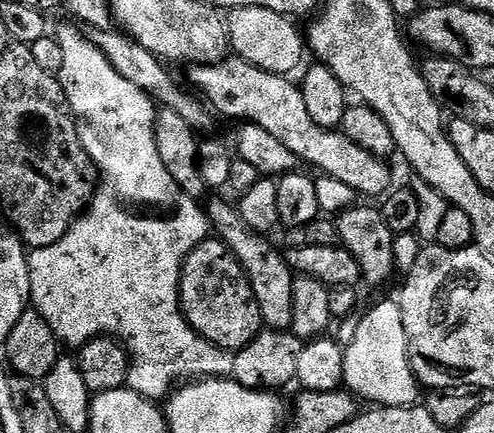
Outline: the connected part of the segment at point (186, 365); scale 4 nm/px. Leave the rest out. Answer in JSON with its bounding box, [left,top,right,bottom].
[28,25,234,400]

